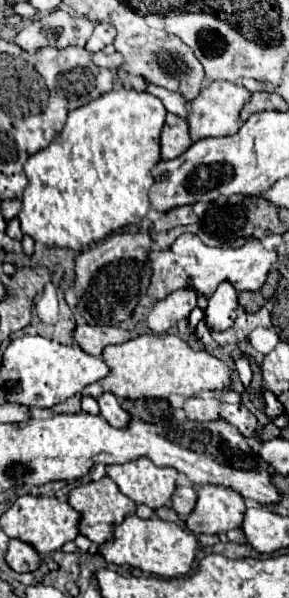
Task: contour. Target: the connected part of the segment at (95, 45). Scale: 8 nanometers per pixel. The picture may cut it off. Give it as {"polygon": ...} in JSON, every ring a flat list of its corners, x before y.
{"polygon":[[96,24,96,28,94,28,94,34,90,36,90,40,86,42,86,50,88,52,100,52,104,46,108,46,108,44,112,44,112,40,114,40,114,36,116,36,116,30,114,30,114,26,112,24]]}

